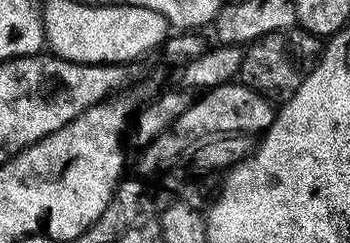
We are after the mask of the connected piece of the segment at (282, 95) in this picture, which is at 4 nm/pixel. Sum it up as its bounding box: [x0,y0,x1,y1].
[238,26,321,101]

